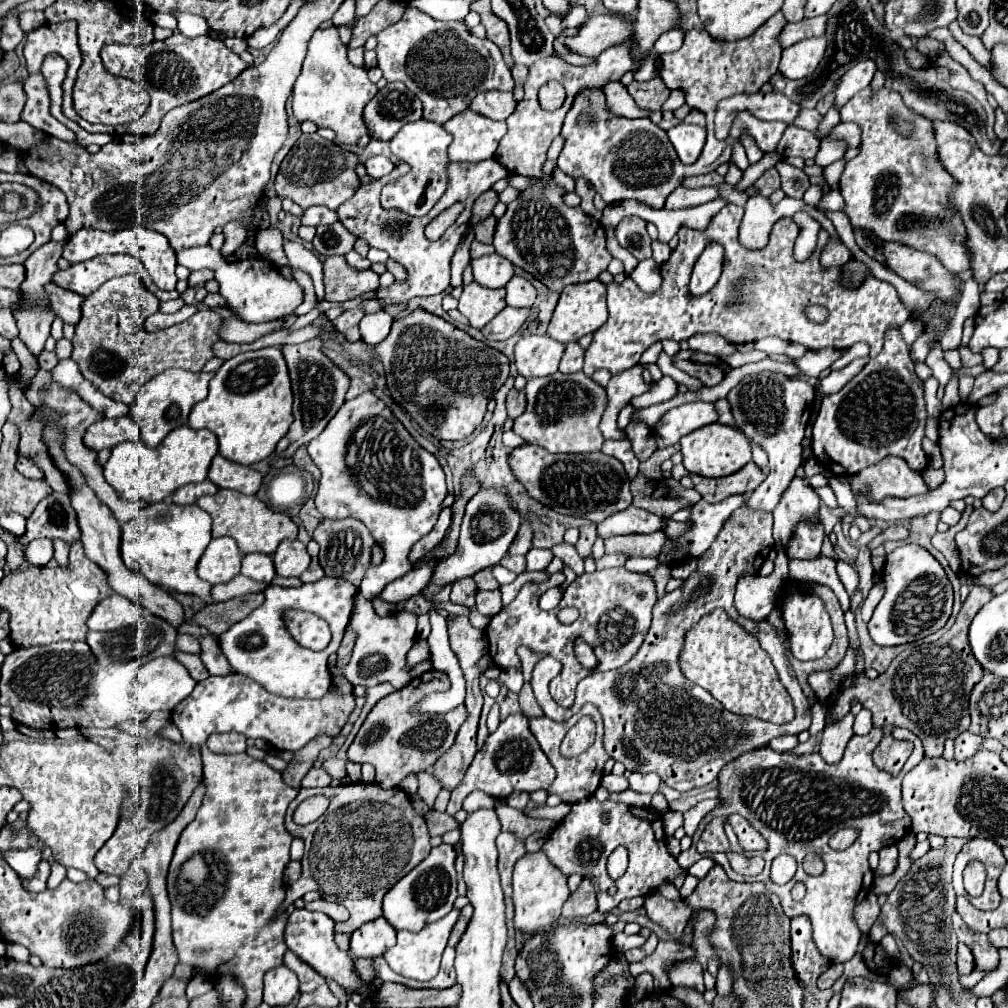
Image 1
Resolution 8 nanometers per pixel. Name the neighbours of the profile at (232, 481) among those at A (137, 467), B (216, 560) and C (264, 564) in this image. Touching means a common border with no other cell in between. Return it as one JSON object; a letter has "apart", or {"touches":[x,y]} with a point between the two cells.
{"A":{"touches":[210,464]},"B":"apart","C":"apart"}

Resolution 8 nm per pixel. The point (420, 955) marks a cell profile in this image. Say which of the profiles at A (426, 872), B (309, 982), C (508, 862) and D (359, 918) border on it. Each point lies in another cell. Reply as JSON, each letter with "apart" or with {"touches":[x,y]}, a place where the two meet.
{"A":{"touches":[426,924]},"B":"apart","C":"apart","D":"apart"}

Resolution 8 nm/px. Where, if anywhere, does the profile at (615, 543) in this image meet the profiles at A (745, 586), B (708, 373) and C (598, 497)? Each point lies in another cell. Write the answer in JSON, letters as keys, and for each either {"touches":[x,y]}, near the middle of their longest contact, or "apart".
{"A":"apart","B":"apart","C":"apart"}

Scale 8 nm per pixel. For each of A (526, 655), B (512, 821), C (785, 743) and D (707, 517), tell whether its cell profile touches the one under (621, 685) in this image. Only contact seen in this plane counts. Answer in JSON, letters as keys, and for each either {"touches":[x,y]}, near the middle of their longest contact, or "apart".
{"A":{"touches":[532,670]},"B":"apart","C":{"touches":[780,736]},"D":{"touches":[721,529]}}

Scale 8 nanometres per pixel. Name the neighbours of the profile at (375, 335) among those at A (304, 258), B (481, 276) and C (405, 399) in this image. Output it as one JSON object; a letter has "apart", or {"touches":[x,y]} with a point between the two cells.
{"A":"apart","B":"apart","C":{"touches":[386,336]}}

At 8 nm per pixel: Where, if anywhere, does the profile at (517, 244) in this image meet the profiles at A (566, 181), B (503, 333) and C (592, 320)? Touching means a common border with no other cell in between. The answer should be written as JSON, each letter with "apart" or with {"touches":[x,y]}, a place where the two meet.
{"A":{"touches":[558,184]},"B":"apart","C":{"touches":[577,283]}}

